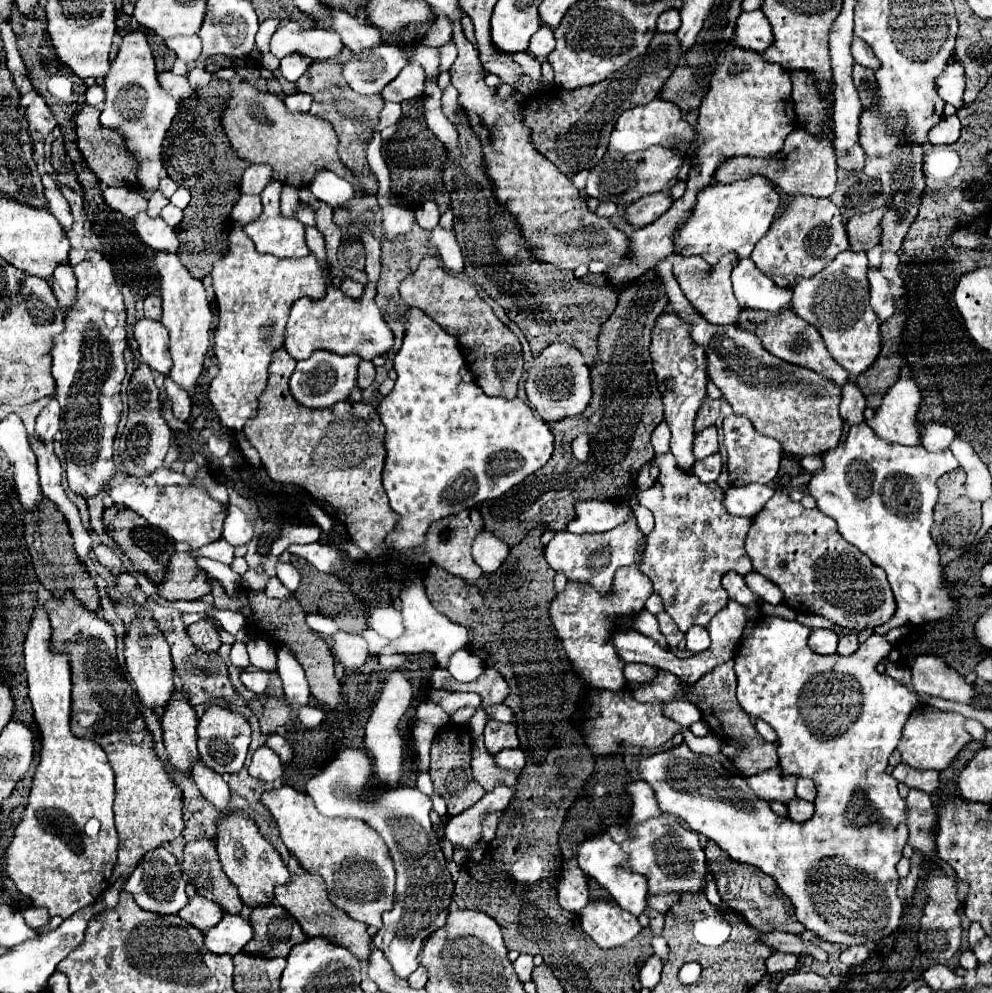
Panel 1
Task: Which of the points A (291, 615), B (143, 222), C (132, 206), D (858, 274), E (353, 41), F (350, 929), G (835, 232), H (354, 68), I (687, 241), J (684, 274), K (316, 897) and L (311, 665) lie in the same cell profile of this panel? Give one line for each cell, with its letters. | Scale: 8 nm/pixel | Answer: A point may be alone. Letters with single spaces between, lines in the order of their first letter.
A L
B
C
D
E
F K
G
H
I
J

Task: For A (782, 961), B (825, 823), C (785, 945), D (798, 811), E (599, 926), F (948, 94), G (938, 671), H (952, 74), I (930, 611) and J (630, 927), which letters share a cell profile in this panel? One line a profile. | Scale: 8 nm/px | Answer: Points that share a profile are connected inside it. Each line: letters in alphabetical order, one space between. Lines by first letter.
A
B
C
D
E J
F H
G
I

